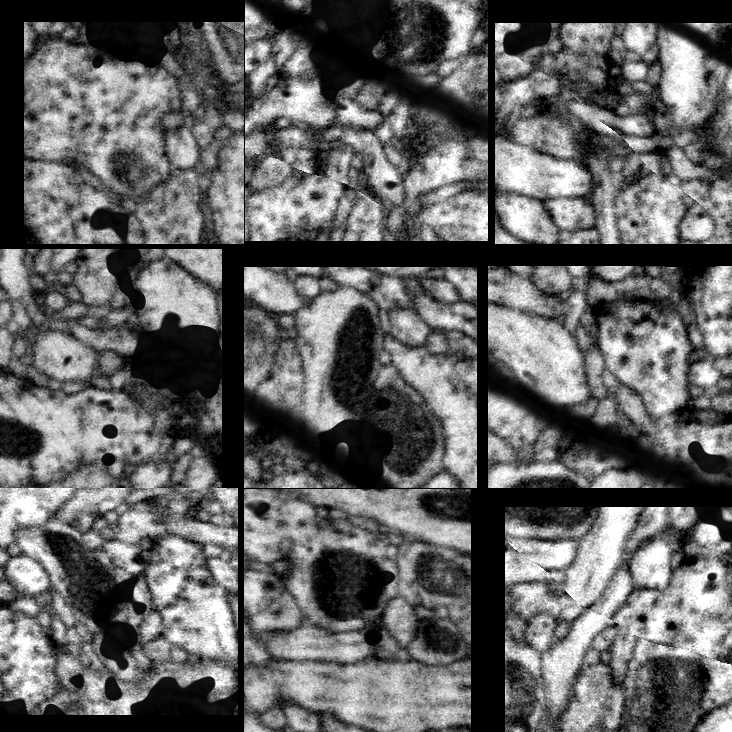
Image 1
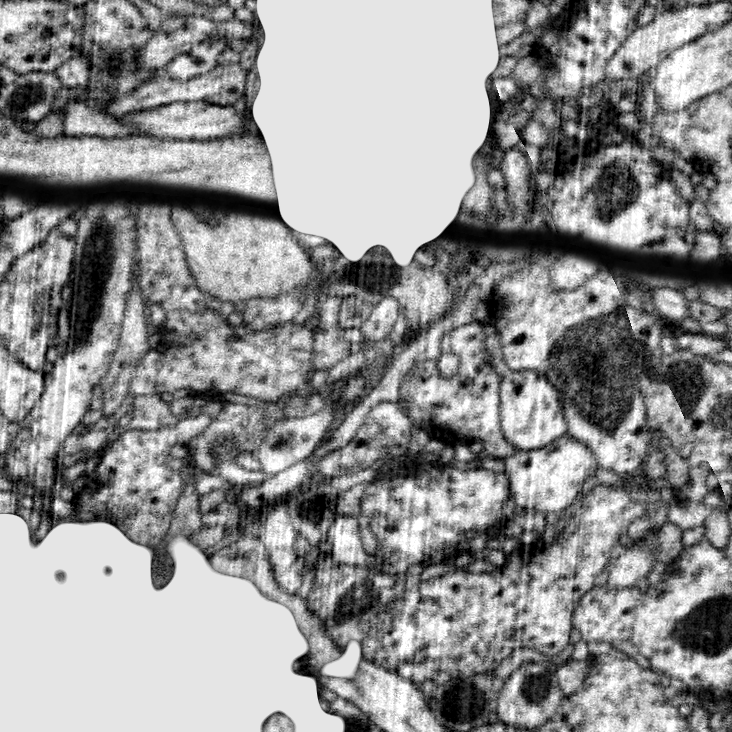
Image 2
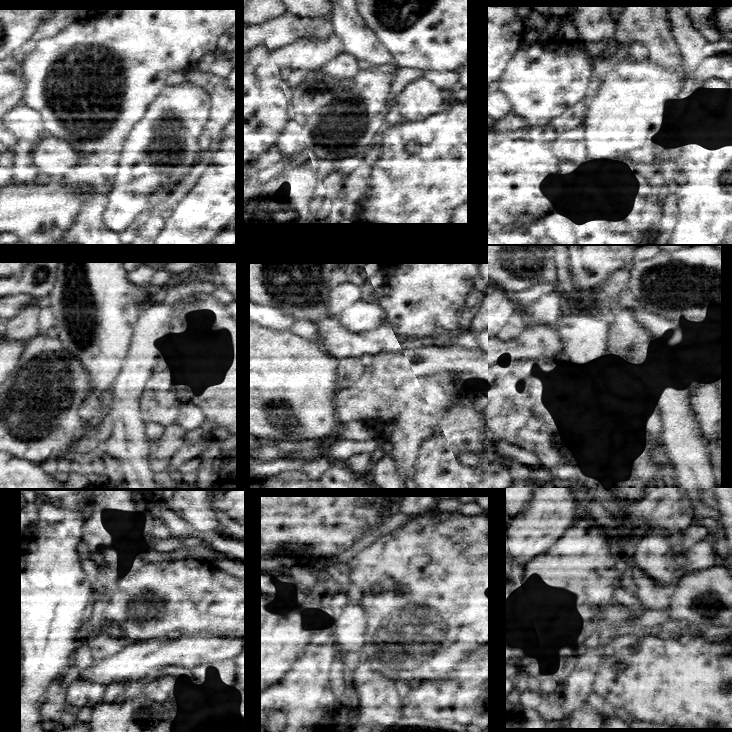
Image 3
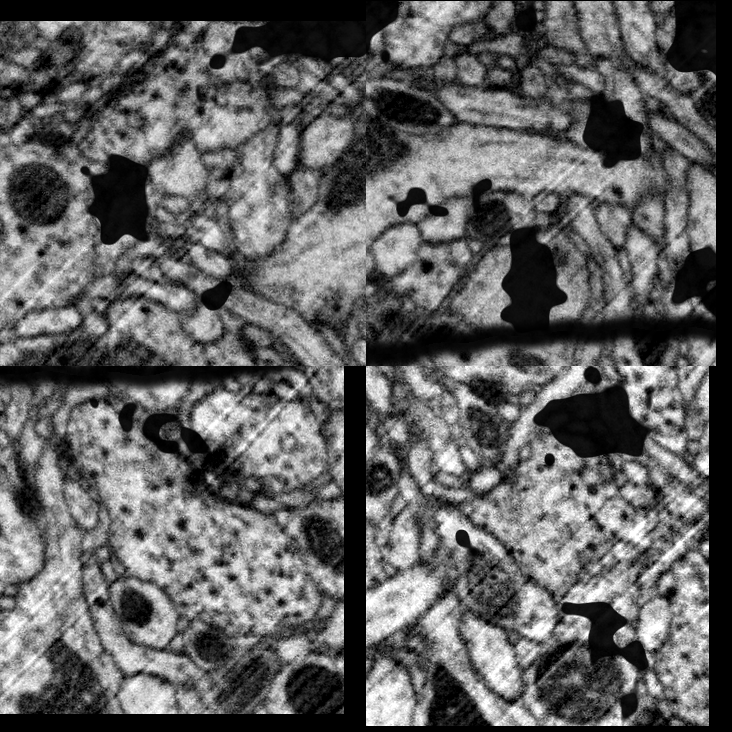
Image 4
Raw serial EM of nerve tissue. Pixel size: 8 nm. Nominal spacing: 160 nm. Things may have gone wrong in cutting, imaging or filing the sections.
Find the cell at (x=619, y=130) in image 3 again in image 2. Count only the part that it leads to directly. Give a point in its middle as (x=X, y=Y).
(x=712, y=61)

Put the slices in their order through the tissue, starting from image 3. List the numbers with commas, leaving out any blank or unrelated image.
3, 1, 2, 4

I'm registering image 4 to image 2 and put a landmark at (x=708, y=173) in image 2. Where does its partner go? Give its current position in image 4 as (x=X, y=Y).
(x=92, y=84)

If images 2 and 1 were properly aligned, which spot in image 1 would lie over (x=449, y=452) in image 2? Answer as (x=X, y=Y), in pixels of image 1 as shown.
(x=76, y=30)

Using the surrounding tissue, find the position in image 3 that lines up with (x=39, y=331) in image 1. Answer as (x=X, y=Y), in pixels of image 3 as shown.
(x=711, y=578)

